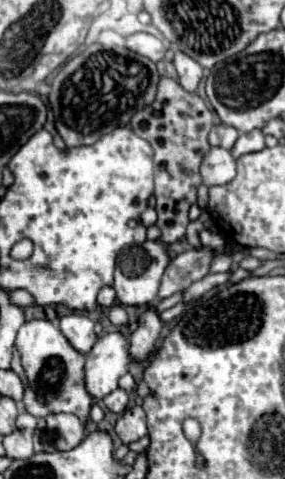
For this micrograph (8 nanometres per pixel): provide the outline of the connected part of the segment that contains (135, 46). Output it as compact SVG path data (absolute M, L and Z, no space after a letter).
M134 33L134 35L126 37L126 39L128 39L128 49L130 49L130 51L140 53L140 55L152 59L154 63L158 63L158 61L164 59L164 55L166 55L164 43L162 43L158 37L154 37L154 35Z

